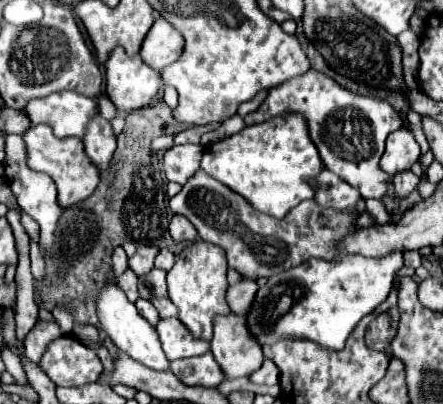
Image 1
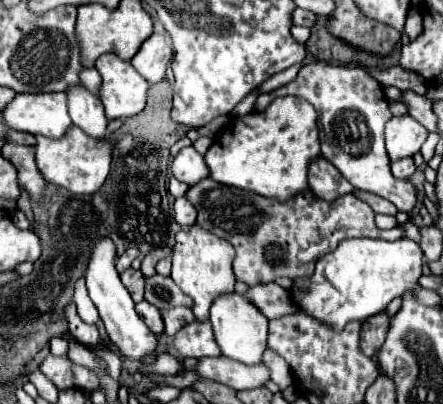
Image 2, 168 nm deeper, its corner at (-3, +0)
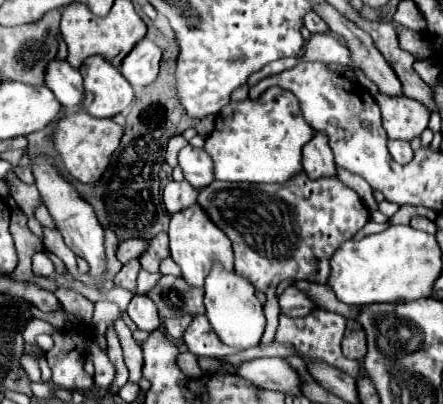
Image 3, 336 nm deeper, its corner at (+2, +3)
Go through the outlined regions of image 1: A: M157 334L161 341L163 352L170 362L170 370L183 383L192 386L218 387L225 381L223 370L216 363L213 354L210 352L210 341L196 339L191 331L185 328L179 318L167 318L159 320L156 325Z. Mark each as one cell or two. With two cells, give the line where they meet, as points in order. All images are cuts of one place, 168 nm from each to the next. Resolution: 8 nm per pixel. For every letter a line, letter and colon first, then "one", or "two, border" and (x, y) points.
A: two, border (209, 352), (207, 351), (197, 356), (177, 358), (170, 362)

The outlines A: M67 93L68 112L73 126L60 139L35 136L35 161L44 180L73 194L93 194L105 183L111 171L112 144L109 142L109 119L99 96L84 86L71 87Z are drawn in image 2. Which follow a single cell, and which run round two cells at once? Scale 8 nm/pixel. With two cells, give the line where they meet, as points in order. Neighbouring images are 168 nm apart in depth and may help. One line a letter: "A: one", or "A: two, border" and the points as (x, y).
A: two, border (73, 126), (81, 128), (94, 139), (108, 140)

